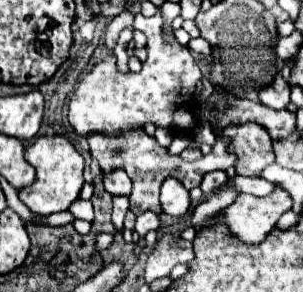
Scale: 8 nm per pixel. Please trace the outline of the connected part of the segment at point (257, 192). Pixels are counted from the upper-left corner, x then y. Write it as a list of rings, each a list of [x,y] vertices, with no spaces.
[[[238,176],[238,178],[230,180],[224,188],[230,188],[230,186],[238,188],[240,192],[252,194],[252,196],[268,196],[274,190],[274,184],[260,176]]]

